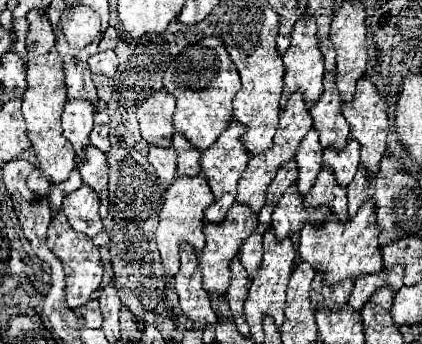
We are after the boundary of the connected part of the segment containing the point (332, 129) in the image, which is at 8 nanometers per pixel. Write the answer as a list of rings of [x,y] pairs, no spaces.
[[[335,71],[325,73],[323,85],[325,91],[319,97],[319,103],[309,107],[309,113],[313,117],[313,127],[319,131],[321,135],[321,143],[323,147],[343,147],[343,143],[347,143],[349,137],[349,129],[351,125],[345,121],[343,113],[341,113],[341,95],[339,89],[335,85]]]

